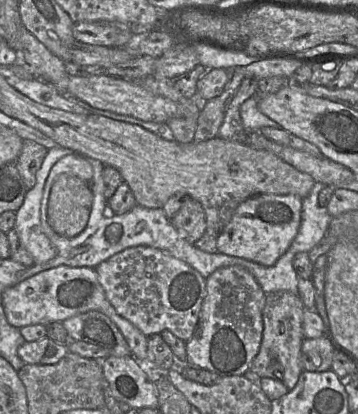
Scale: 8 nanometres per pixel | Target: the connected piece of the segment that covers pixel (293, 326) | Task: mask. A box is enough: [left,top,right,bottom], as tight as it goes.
[249,291,305,392]

